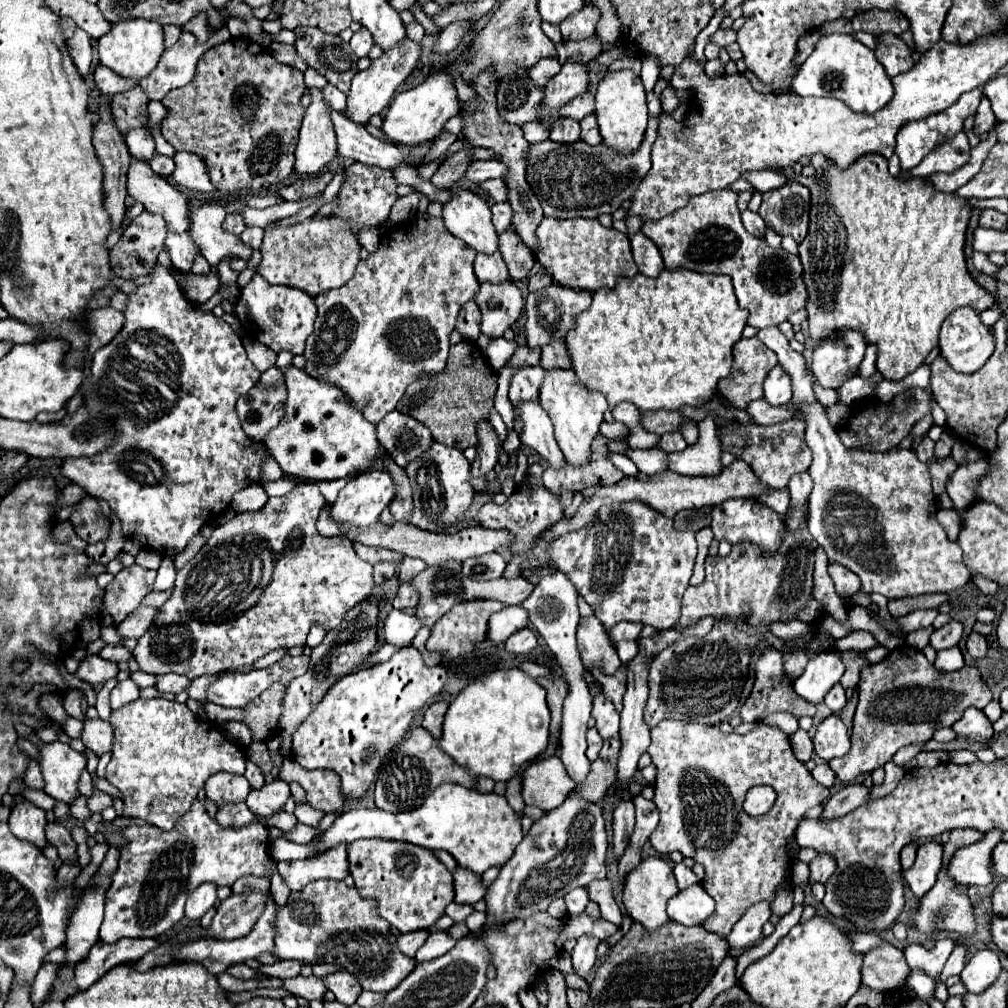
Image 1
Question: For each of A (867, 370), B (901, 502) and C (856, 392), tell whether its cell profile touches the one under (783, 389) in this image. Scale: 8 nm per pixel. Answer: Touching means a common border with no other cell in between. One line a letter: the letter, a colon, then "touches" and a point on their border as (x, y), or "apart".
A: apart
B: touches (789, 379)
C: apart

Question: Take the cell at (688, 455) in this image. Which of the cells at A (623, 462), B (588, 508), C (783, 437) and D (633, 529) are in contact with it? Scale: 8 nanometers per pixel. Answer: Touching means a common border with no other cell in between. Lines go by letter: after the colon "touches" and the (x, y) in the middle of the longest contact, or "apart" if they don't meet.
A: apart
B: touches (693, 475)
C: touches (719, 439)
D: apart

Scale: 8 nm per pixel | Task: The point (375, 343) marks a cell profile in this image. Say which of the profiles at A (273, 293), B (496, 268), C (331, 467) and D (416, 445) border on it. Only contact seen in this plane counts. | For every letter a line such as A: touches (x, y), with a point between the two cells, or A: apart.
A: touches (313, 324)
B: touches (473, 270)
C: touches (341, 394)
D: touches (385, 415)

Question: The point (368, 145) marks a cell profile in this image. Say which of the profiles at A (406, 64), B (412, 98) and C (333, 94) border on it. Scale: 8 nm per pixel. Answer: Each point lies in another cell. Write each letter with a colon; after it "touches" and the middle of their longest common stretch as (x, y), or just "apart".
A: touches (352, 120)
B: touches (399, 146)
C: touches (336, 109)

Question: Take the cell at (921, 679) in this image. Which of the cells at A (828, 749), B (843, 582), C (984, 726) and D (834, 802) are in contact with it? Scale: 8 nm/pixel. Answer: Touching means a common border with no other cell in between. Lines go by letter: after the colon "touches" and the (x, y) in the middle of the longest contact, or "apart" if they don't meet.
A: touches (845, 753)
B: apart
C: touches (964, 712)
D: touches (850, 783)

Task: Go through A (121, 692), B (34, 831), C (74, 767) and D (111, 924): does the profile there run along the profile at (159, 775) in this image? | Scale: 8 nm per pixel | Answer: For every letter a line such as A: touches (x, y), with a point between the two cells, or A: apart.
A: touches (126, 703)
B: apart
C: apart
D: touches (176, 820)

